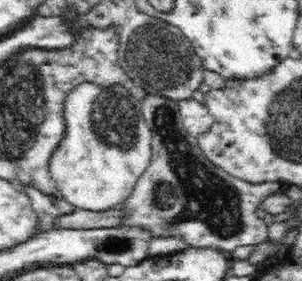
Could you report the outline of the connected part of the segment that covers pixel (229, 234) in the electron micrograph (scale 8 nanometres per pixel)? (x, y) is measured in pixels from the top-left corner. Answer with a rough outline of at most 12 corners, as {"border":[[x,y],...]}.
{"border":[[140,101],[153,157],[115,228],[225,253],[269,236],[276,182],[232,178],[177,101]]}

